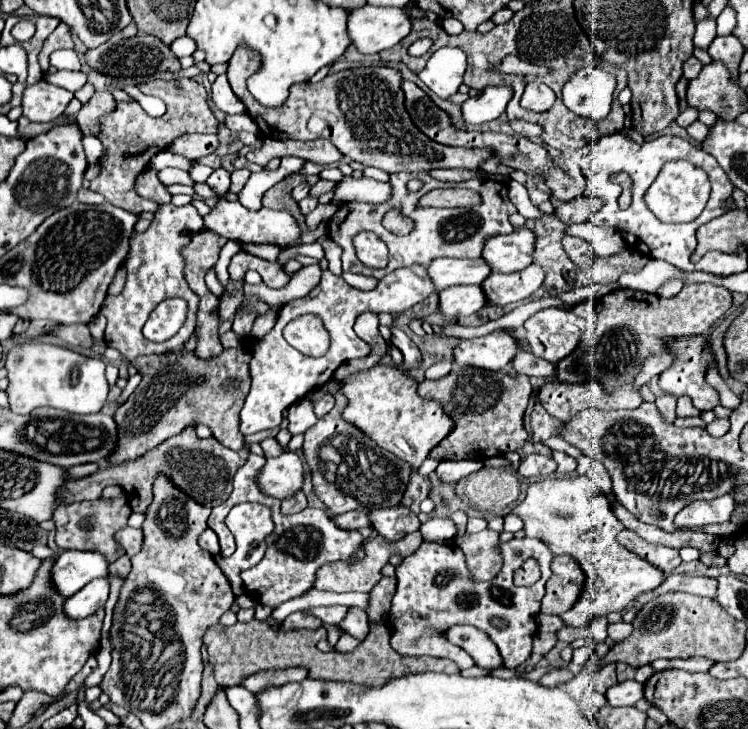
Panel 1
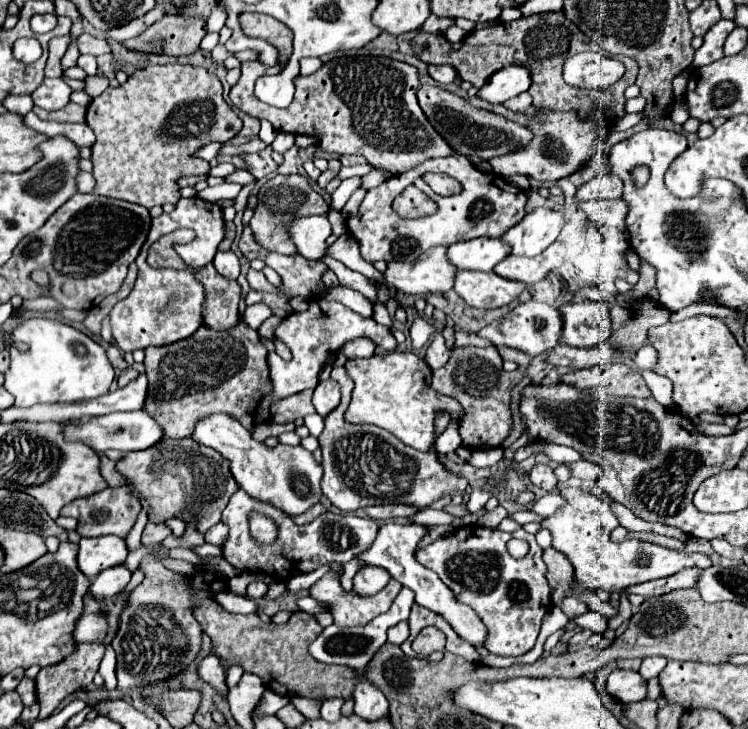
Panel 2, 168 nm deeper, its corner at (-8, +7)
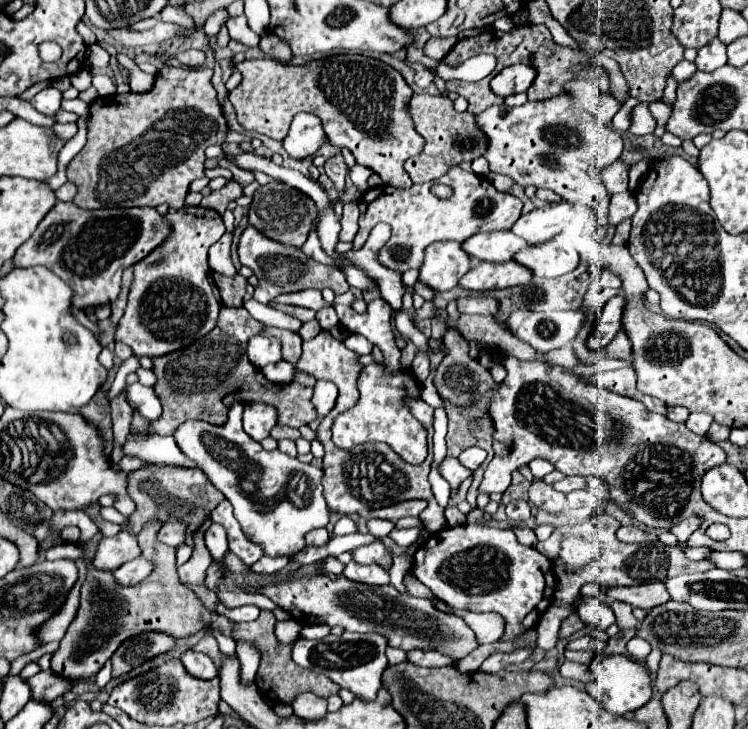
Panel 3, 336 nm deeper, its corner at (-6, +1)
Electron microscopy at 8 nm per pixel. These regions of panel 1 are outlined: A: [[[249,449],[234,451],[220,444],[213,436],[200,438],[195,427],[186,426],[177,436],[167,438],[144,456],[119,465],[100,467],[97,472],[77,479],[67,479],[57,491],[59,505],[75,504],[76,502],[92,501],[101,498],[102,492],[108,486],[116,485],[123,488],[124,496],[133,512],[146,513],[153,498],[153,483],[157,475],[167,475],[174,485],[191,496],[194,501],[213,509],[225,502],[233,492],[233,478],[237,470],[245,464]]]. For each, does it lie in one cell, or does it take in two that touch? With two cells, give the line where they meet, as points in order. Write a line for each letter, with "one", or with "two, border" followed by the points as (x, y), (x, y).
A: one

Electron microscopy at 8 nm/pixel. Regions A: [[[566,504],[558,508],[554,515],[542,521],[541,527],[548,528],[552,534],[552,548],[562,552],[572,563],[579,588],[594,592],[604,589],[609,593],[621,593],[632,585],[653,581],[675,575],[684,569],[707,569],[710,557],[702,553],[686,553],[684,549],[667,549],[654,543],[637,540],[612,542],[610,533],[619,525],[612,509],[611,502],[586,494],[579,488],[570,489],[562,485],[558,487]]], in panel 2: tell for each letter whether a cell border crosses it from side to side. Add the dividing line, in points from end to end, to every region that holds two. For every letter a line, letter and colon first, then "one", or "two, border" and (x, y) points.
A: one

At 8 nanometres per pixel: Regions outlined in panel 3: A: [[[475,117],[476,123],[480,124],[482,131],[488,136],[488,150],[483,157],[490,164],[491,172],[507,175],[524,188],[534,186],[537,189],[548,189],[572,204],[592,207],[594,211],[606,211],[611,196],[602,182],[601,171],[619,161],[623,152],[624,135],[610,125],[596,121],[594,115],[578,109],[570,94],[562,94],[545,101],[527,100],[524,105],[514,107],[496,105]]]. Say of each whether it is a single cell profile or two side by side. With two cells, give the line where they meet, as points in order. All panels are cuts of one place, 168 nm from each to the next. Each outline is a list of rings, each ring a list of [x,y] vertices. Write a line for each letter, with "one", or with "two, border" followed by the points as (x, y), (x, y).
A: one

